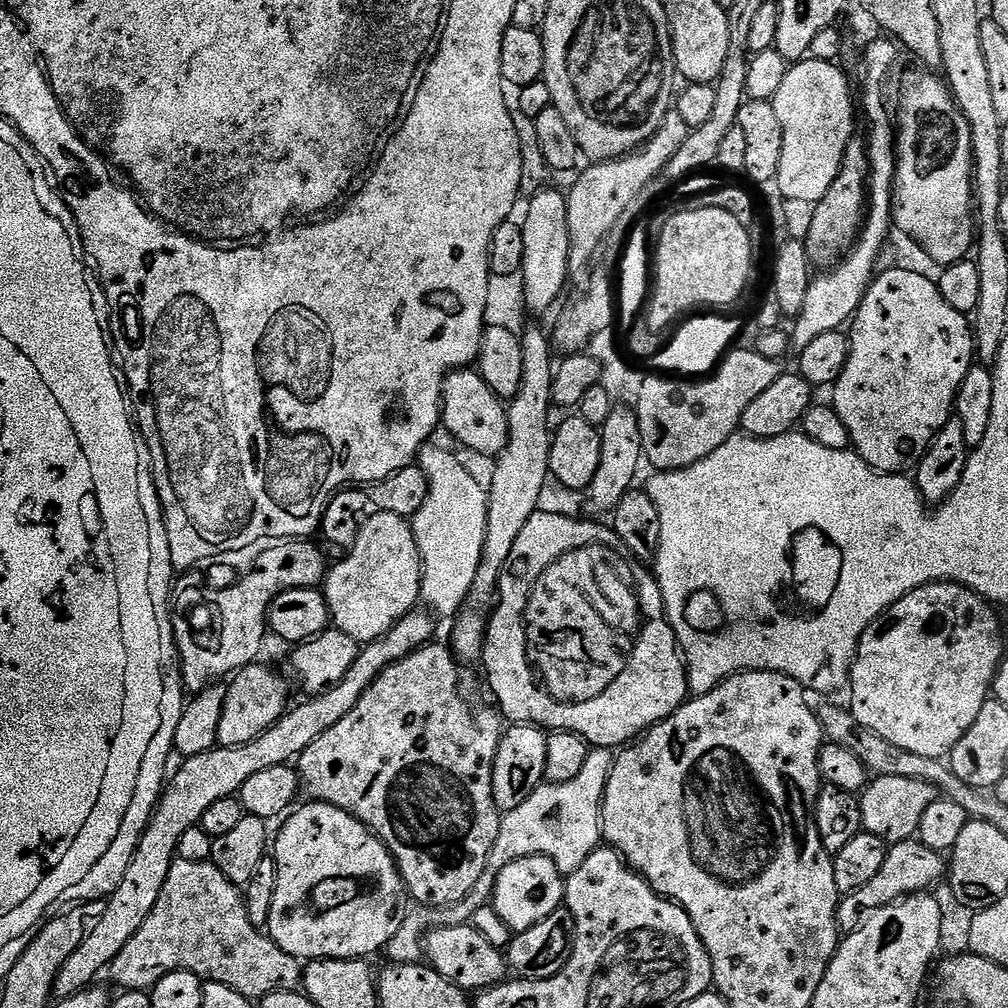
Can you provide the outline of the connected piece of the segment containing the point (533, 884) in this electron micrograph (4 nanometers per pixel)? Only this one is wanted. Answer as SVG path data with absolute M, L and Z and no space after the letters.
M523 856L510 862L510 866L506 866L497 874L492 887L490 906L513 934L525 932L542 922L542 918L550 918L554 910L561 908L565 903L565 883L565 877L548 856Z

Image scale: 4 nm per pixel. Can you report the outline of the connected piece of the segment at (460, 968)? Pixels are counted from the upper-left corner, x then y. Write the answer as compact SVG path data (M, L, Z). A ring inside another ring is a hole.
M471 923L433 927L427 933L422 948L426 953L427 963L434 970L438 970L442 978L446 978L451 984L457 984L469 994L504 983L510 972L505 953L490 946L490 942L486 942L486 938L482 938L482 934L478 934L478 930Z

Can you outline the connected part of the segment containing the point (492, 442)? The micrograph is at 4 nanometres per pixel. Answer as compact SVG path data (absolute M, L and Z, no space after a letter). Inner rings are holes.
M457 370L444 377L442 428L449 432L459 447L487 458L499 456L508 437L508 410L505 401L486 386L476 370Z

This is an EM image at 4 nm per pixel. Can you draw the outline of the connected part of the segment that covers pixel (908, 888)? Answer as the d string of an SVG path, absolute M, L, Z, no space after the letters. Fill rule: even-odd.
M913 838L903 840L889 847L886 854L886 862L882 862L882 870L878 870L866 886L862 886L857 892L849 892L841 899L836 911L836 925L841 933L847 934L852 931L857 923L856 915L860 908L865 908L865 913L871 914L877 908L886 908L896 900L901 900L903 896L912 896L915 892L928 892L936 883L943 881L946 876L946 860L943 855L934 850L930 850L925 844L921 844L919 839Z

